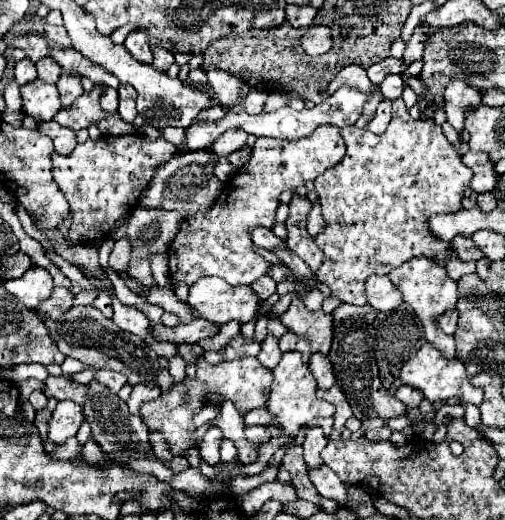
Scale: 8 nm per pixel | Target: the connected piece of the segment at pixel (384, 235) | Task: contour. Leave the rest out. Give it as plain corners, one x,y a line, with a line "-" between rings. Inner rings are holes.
396,98
392,106
392,122
386,132
374,134
370,130
350,126
342,128
342,138
348,148
344,160
314,180
322,216
328,220
324,232
316,236
316,244
326,256
326,262
320,266
316,276
324,280
330,292
342,302
364,306
368,304
364,282
370,274
390,274
392,268
398,268
416,256
432,258
454,282
476,272
476,262
462,262
452,250
452,244
436,238
428,226
428,218
432,214
454,214
462,210
462,198
472,180
472,170
446,140
442,128
432,118
414,120
408,114
404,100

